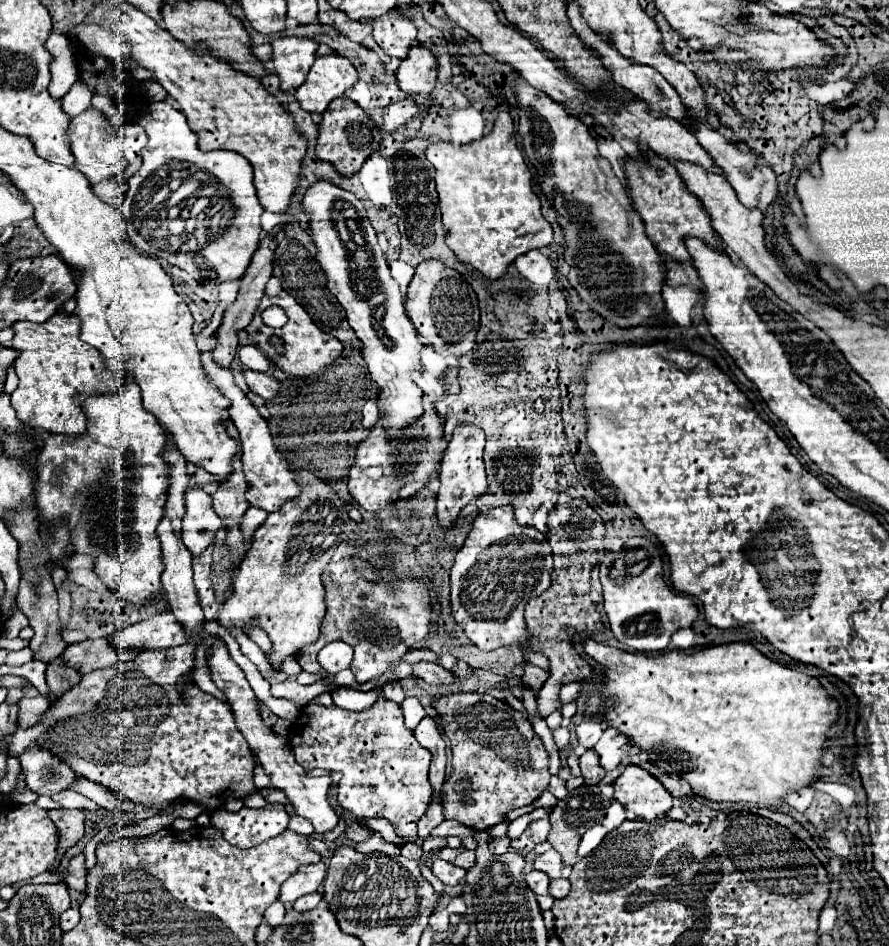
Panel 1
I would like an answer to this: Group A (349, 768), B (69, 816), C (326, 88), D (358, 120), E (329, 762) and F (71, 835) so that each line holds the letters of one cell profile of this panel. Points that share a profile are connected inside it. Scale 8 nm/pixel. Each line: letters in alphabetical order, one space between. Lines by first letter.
A E
B F
C
D

